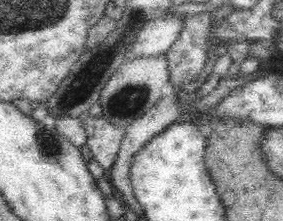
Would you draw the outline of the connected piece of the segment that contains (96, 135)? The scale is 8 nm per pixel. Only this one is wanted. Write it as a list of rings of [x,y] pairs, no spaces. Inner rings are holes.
[[[84,113],[79,117],[88,135],[87,146],[98,164],[106,170],[113,168],[126,134],[126,128],[112,123],[104,116]]]

